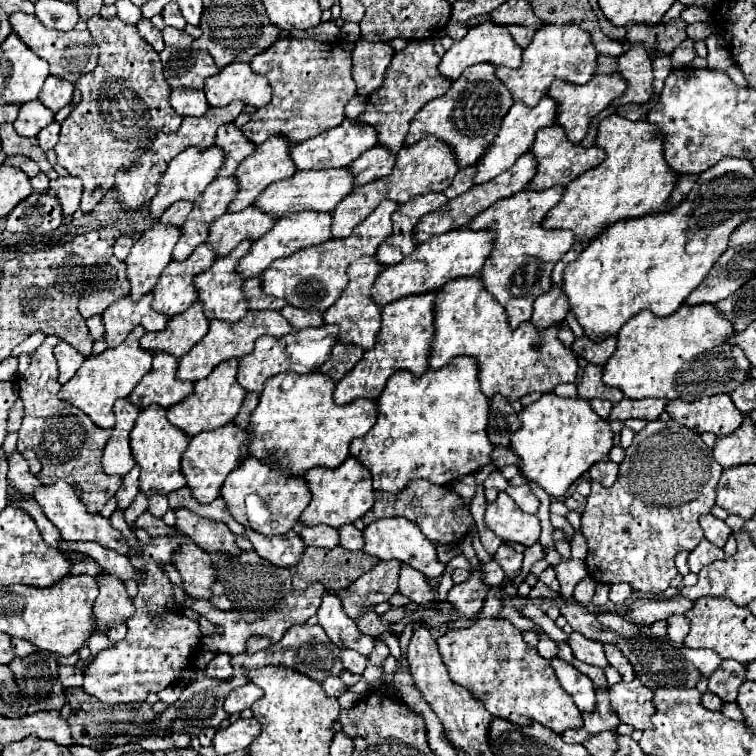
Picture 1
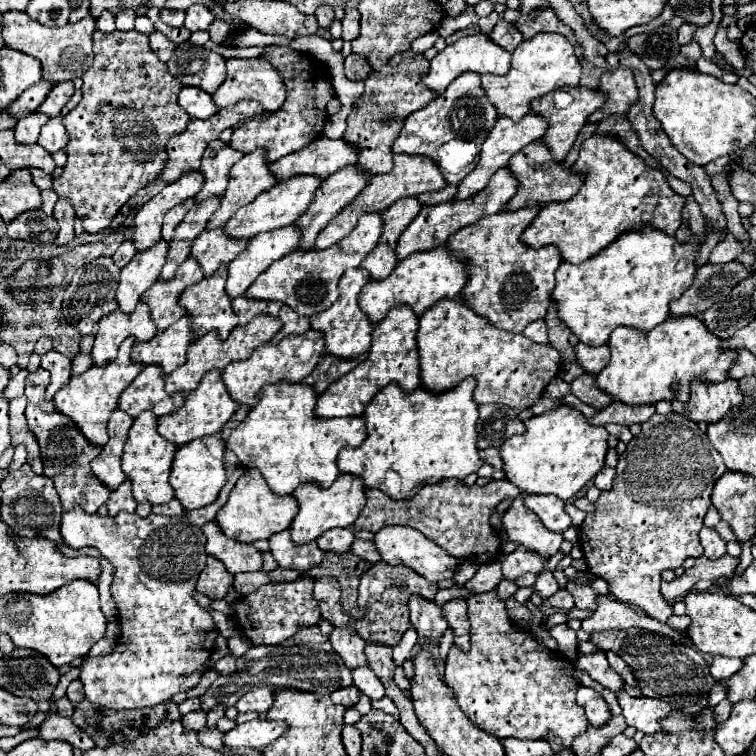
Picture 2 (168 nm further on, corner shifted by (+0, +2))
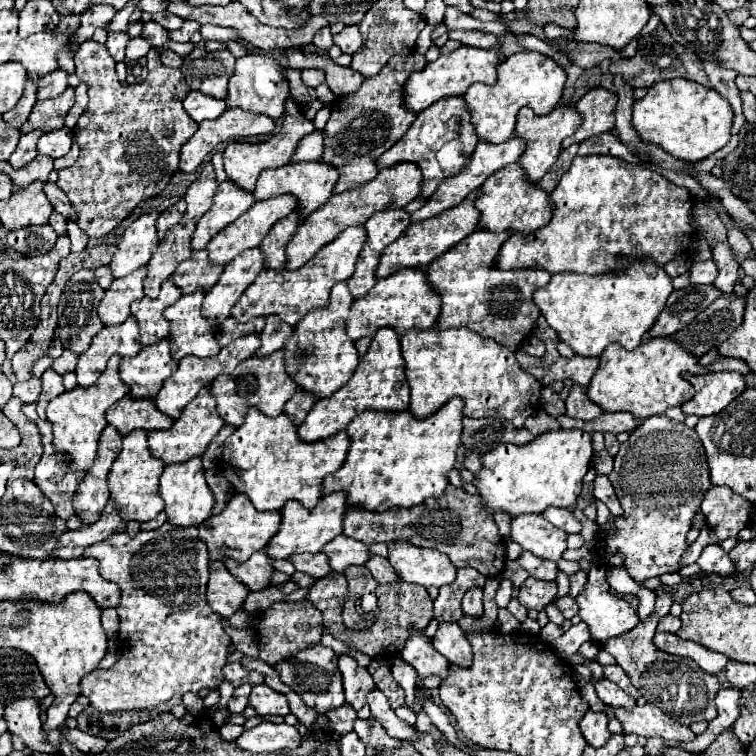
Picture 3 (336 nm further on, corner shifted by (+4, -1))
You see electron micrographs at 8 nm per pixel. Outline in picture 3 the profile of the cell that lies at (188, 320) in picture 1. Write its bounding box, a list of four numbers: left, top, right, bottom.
[120,340,176,398]

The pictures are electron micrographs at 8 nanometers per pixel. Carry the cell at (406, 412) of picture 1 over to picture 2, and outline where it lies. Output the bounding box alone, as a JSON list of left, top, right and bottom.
[338,377,484,499]

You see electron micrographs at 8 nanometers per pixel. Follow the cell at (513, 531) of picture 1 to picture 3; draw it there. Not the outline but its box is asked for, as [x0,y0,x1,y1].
[512,514,568,562]

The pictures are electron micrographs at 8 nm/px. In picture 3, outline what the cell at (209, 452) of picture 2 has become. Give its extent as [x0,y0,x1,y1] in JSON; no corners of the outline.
[160,458,214,526]

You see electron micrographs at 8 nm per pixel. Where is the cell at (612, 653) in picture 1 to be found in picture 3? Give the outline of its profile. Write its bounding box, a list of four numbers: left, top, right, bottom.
[604,664,632,690]

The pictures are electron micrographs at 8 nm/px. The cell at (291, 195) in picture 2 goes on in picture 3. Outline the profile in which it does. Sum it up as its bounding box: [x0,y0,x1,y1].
[208,194,296,266]

